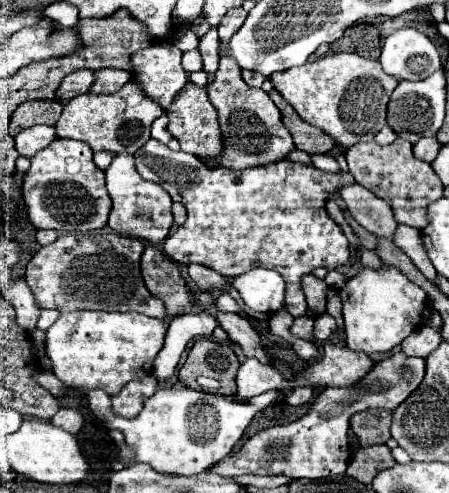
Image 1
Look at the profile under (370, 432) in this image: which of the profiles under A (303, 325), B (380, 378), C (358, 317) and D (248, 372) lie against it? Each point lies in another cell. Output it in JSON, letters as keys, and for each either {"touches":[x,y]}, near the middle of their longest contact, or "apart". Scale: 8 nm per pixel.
{"A":"apart","B":{"touches":[364,410]},"C":"apart","D":"apart"}

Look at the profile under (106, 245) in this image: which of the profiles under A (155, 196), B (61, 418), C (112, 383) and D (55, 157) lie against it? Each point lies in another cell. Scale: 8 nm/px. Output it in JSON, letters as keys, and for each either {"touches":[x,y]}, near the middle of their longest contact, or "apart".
{"A":{"touches":[130,236]},"B":"apart","C":{"touches":[116,311]},"D":{"touches":[81,233]}}

